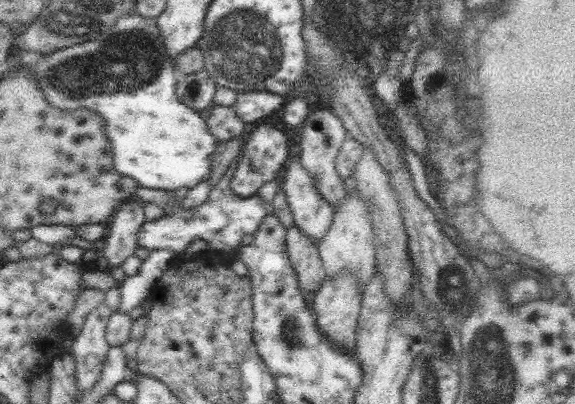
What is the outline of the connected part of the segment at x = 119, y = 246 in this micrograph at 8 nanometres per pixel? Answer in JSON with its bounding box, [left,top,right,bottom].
[100,199,144,270]

